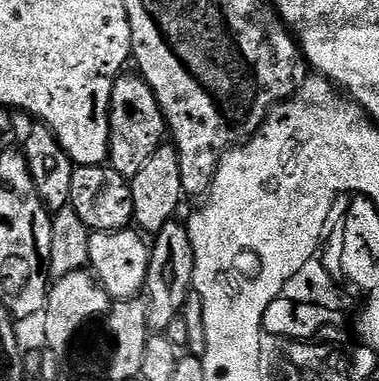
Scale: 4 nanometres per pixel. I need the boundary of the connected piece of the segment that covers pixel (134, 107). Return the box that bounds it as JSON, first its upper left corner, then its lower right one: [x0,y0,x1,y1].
[109,73,168,179]

